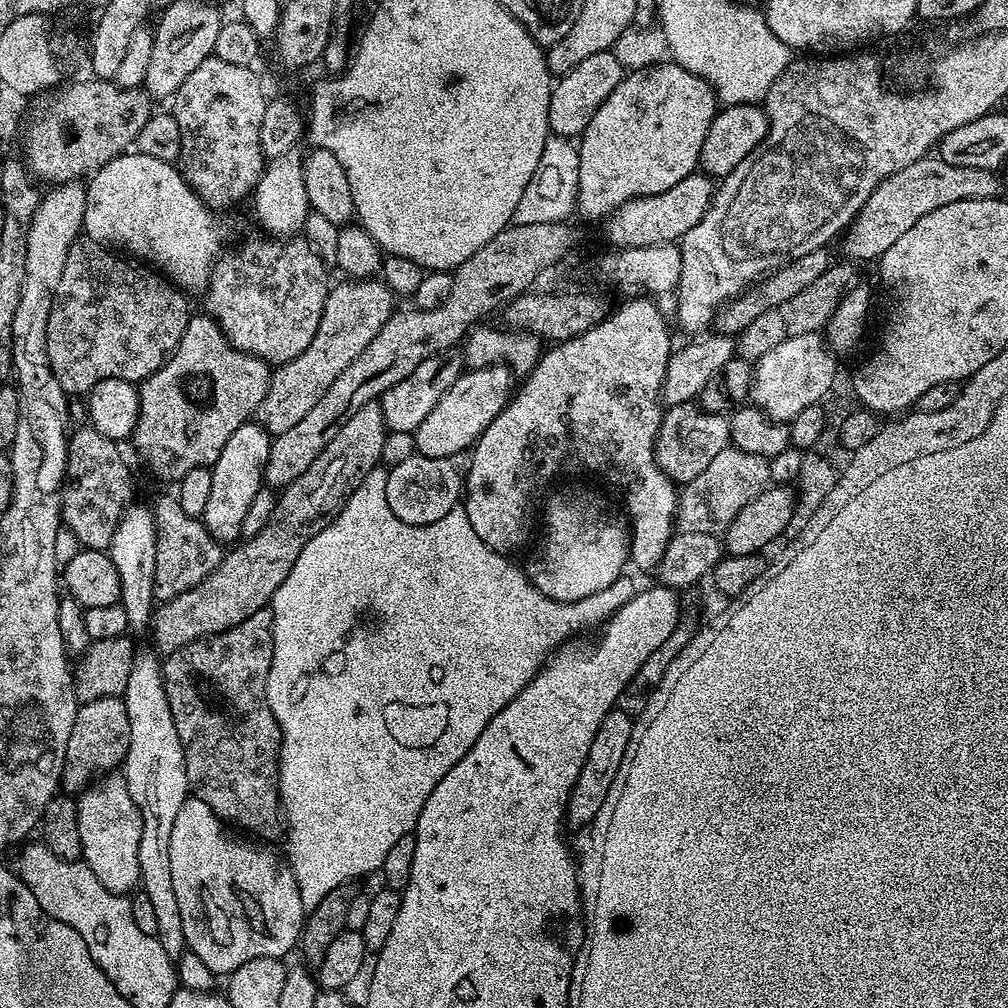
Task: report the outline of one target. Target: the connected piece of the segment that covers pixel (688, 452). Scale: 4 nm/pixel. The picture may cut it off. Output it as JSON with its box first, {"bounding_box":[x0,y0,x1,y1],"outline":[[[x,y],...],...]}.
{"bounding_box":[656,403,729,485],"outline":[[[699,403],[671,405],[660,417],[660,429],[656,435],[656,461],[662,471],[677,485],[688,484],[722,449],[729,447],[728,416],[703,410]]]}

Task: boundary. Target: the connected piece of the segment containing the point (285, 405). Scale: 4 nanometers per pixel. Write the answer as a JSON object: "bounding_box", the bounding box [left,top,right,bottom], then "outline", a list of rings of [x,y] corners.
{"bounding_box":[255,278,394,437],"outline":[[[344,278],[341,280],[341,284],[337,288],[335,285],[328,289],[326,306],[322,310],[322,318],[318,322],[318,330],[311,340],[310,346],[306,346],[306,350],[302,350],[302,354],[298,354],[298,358],[279,365],[273,371],[266,398],[262,398],[262,402],[256,408],[255,423],[263,426],[273,437],[290,430],[290,426],[295,426],[313,408],[314,402],[318,402],[318,398],[322,398],[322,394],[326,394],[326,390],[330,390],[330,386],[334,386],[334,378],[338,378],[338,374],[342,374],[342,370],[346,370],[346,366],[350,366],[350,362],[354,362],[354,358],[358,358],[358,354],[362,354],[362,350],[366,350],[366,346],[370,346],[370,342],[374,342],[378,330],[382,330],[384,323],[393,314],[394,294],[388,289],[388,285],[384,283],[383,279]]]}

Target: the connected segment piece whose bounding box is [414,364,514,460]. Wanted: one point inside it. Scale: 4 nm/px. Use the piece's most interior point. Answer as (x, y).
(478, 396)

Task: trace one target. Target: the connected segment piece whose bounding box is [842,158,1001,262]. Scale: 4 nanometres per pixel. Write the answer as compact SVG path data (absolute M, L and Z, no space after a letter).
M925 158L918 162L910 162L906 170L898 170L890 174L890 178L883 180L870 194L870 198L866 198L862 210L843 233L844 252L849 256L845 257L852 262L857 262L856 260L879 261L880 256L886 254L886 250L890 250L890 246L894 246L894 242L898 242L898 238L902 238L902 234L906 234L906 230L910 230L910 226L918 222L918 218L922 218L922 214L930 214L930 210L938 210L938 206L950 206L950 202L999 197L1001 195L1000 180L996 176L999 175L993 170L978 170L974 166L954 166L938 158Z

